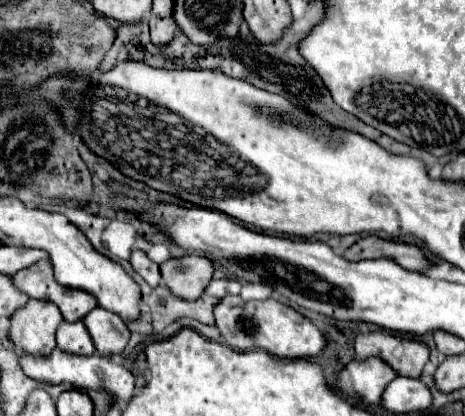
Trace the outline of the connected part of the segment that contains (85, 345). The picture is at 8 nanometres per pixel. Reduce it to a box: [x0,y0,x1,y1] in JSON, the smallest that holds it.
[56,320,96,356]

